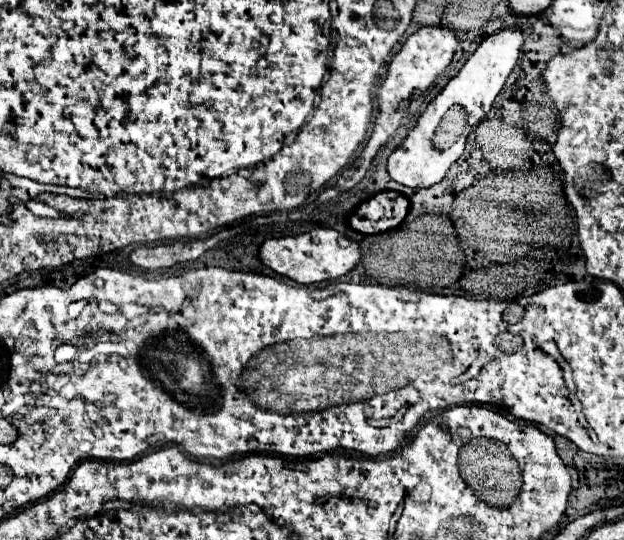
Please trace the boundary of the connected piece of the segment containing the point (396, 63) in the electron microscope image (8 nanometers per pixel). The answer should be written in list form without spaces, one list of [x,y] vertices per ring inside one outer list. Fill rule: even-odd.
[[[423,26],[407,38],[399,54],[391,60],[387,76],[377,90],[379,116],[373,134],[393,134],[401,126],[401,120],[411,100],[421,96],[435,82],[435,78],[451,64],[457,46],[459,46],[459,38],[447,26]]]

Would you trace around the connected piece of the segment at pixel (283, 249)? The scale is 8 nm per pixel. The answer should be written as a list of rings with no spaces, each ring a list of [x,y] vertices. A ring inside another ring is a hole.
[[[315,228],[301,236],[265,240],[259,250],[259,258],[281,276],[287,276],[299,284],[315,284],[349,274],[361,260],[361,246],[355,240],[347,240],[333,228]]]

